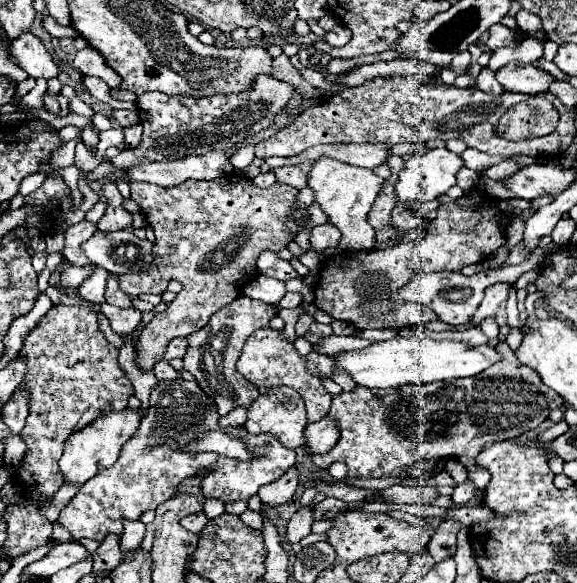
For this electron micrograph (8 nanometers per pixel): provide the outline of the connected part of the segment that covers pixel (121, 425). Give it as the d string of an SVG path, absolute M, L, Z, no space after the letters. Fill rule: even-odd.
M111 411L99 417L95 423L87 425L85 429L73 433L65 443L63 457L59 459L59 471L63 473L63 481L71 485L83 485L99 471L99 467L111 467L119 459L119 451L125 445L125 441L133 437L135 429L139 427L139 421L141 417L137 411Z

